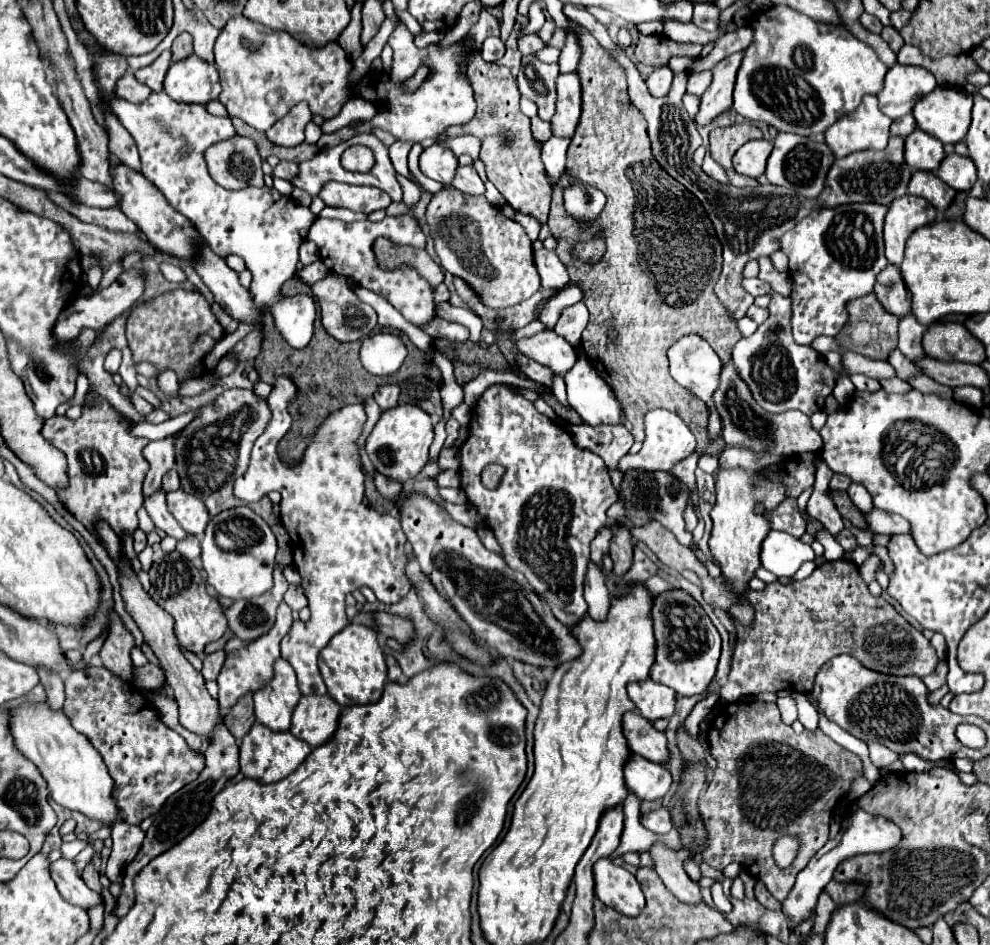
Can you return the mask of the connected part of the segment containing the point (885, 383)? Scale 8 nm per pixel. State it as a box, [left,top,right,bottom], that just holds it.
[880,376,910,392]

